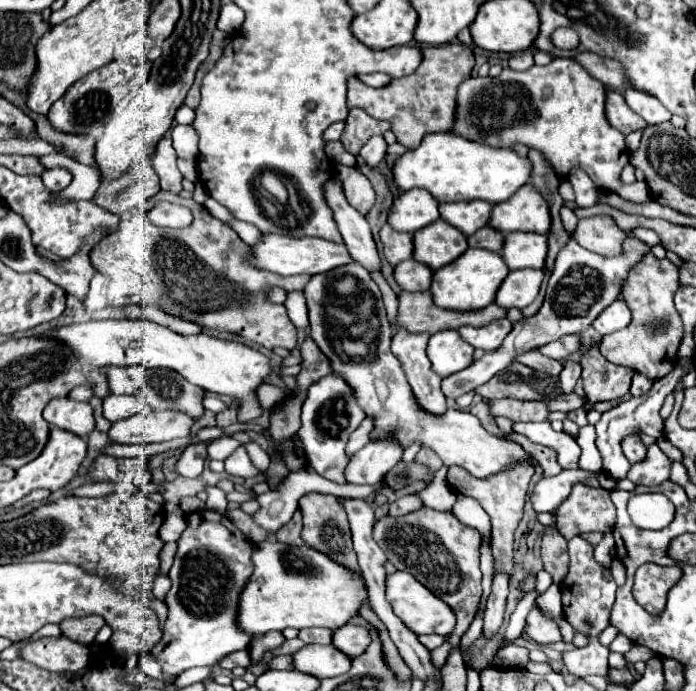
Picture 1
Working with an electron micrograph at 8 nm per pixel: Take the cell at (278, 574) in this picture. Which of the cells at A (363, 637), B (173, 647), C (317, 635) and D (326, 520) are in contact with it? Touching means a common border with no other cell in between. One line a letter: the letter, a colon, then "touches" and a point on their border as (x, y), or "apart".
A: touches (341, 626)
B: touches (241, 591)
C: touches (316, 626)
D: touches (333, 560)

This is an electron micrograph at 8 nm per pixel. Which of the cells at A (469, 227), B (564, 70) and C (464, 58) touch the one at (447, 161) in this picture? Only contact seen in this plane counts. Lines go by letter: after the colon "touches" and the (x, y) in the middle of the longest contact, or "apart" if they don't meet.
A: touches (467, 200)
B: touches (478, 142)
C: touches (424, 136)

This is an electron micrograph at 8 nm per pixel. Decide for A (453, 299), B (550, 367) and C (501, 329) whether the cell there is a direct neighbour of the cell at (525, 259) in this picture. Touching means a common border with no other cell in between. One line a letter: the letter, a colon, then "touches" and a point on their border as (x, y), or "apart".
A: touches (504, 261)
B: apart
C: apart

